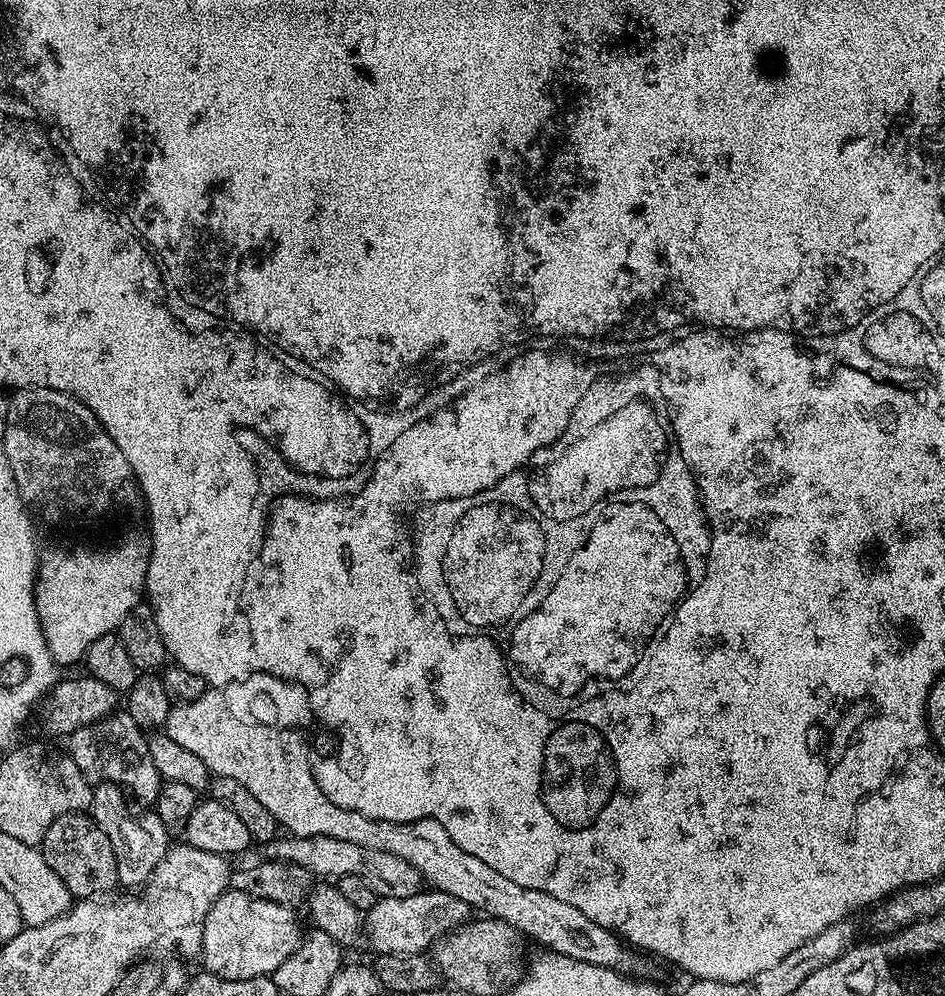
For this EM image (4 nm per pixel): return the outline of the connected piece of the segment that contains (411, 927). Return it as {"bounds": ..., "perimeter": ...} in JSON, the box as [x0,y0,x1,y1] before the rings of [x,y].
{"bounds":[363,890,470,956],"perimeter":[[[422,890],[410,898],[377,899],[376,905],[364,916],[363,935],[368,936],[368,944],[373,953],[402,954],[403,956],[419,956],[427,953],[437,940],[457,931],[469,923],[470,909],[466,902],[454,898],[445,892]]]}

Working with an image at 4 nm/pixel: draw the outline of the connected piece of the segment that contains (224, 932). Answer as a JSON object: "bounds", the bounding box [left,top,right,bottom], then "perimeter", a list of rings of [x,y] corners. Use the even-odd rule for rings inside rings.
{"bounds":[199,891,302,980],"perimeter":[[[227,891],[214,902],[214,906],[210,910],[210,914],[206,914],[206,922],[202,930],[202,946],[200,947],[199,959],[204,960],[202,965],[203,971],[212,972],[215,976],[220,976],[223,980],[249,980],[250,978],[258,978],[259,976],[271,977],[274,970],[278,970],[278,966],[282,966],[282,962],[286,962],[286,958],[290,958],[290,954],[294,954],[294,950],[300,945],[302,939],[302,927],[296,921],[297,913],[293,909],[275,904],[274,902],[266,902],[262,898],[254,898],[250,894],[242,894],[241,892]]]}

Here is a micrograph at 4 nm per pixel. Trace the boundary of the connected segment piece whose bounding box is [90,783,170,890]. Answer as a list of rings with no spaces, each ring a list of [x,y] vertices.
[[[97,783],[92,789],[92,821],[100,827],[102,834],[106,834],[106,838],[110,838],[116,859],[117,881],[125,884],[128,890],[143,889],[170,847],[170,837],[166,826],[162,826],[162,818],[158,818],[154,810],[139,812],[135,806],[124,789],[116,784]]]

